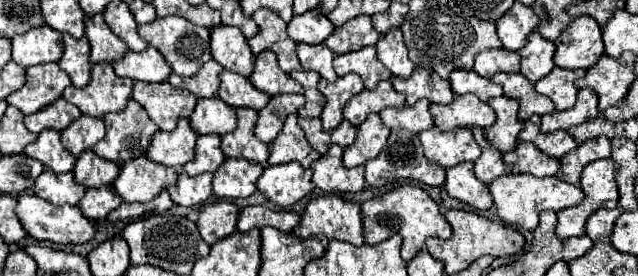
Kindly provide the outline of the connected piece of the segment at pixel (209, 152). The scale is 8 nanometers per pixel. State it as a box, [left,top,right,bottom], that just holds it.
[183,136,225,176]

